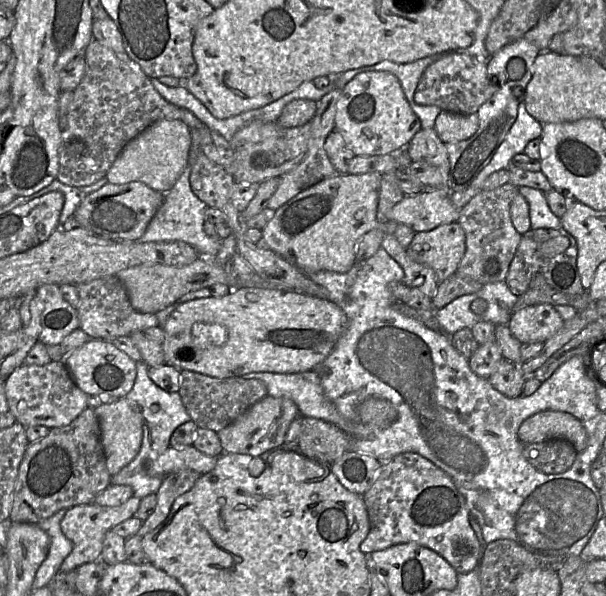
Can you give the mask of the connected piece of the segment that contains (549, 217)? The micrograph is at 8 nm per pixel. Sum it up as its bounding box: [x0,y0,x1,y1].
[519,186,562,229]

